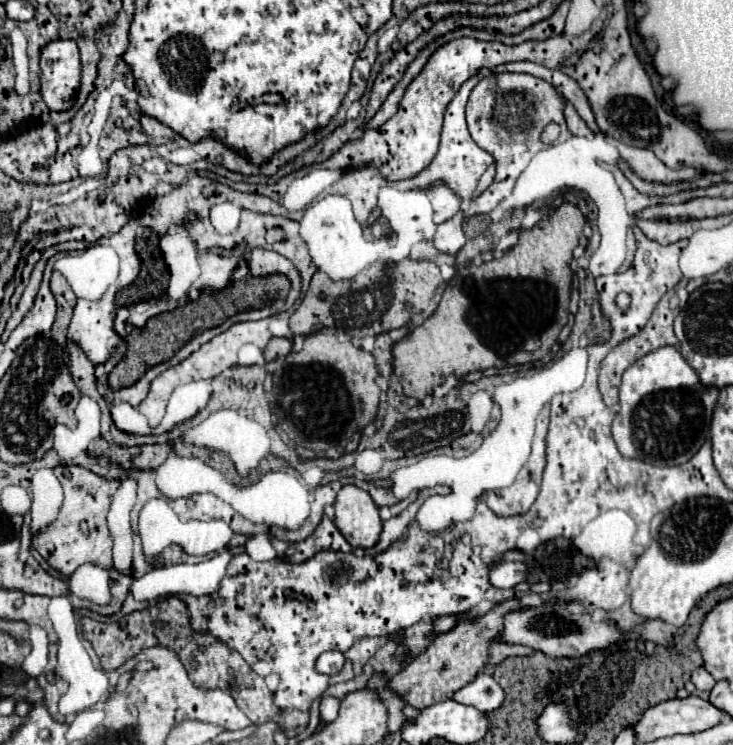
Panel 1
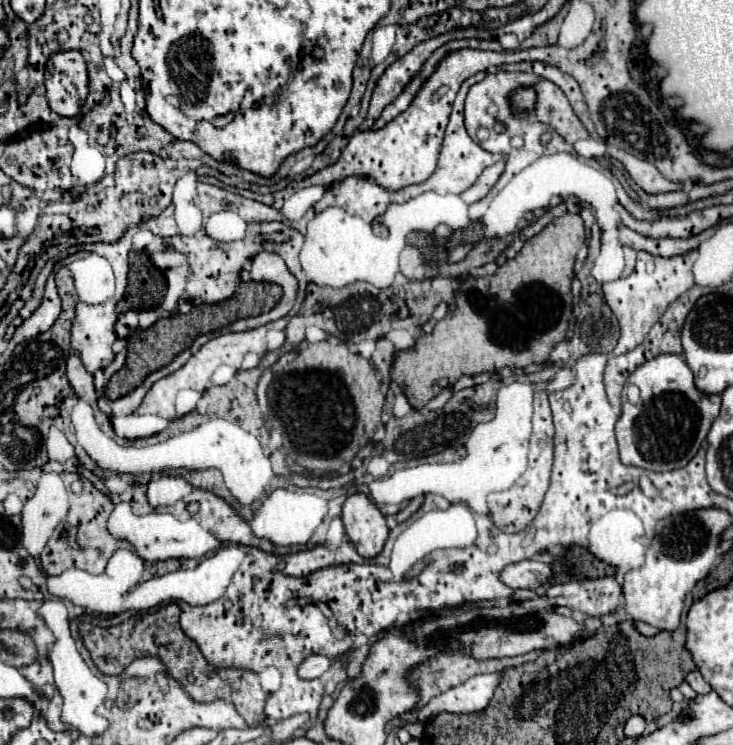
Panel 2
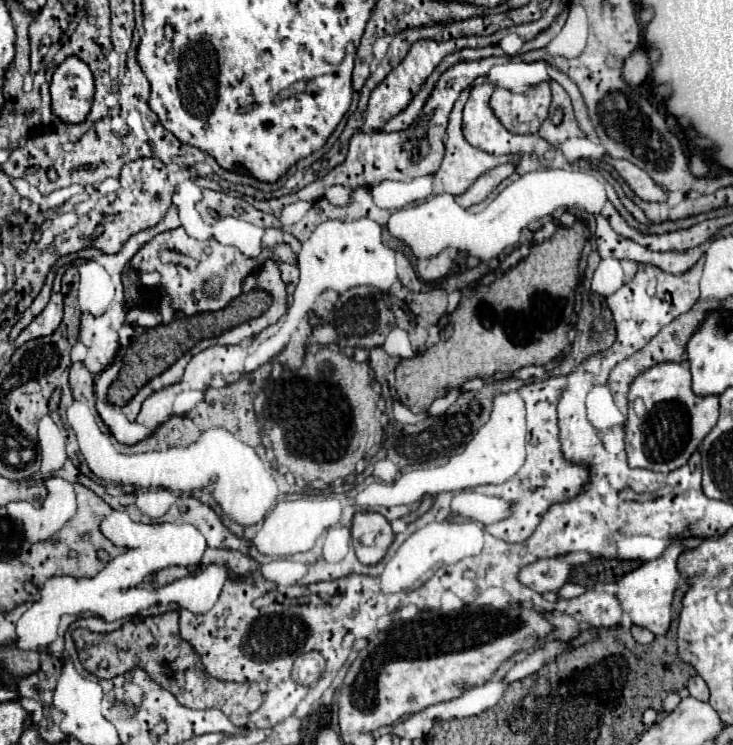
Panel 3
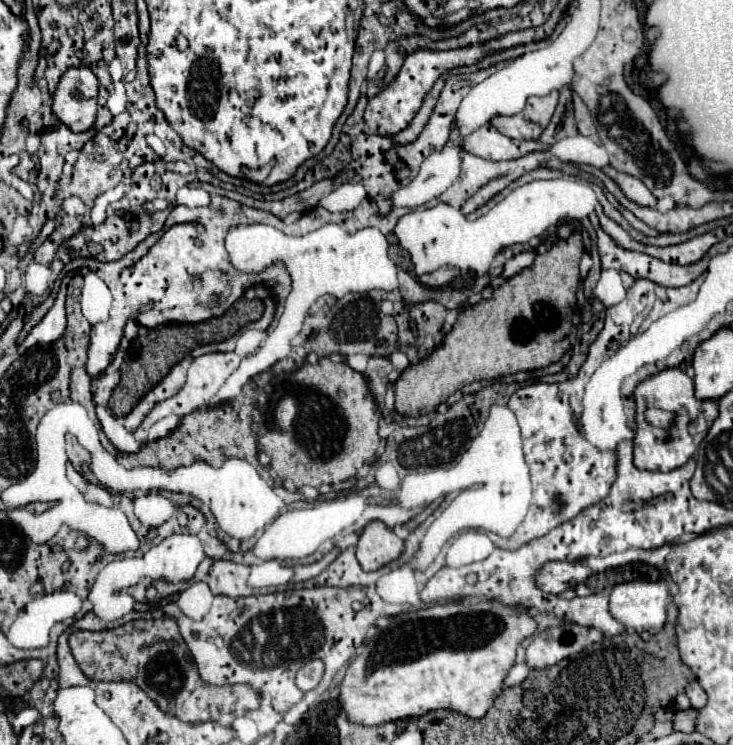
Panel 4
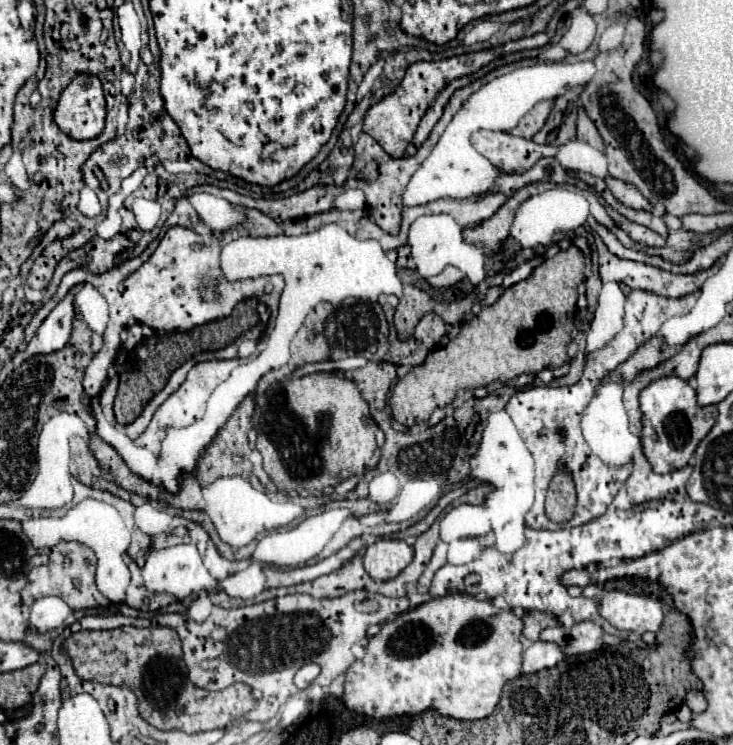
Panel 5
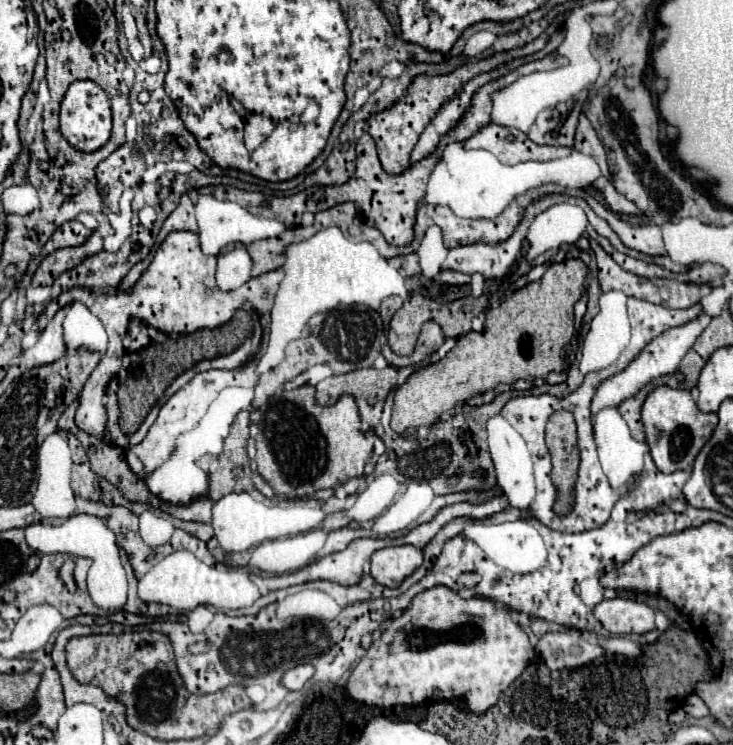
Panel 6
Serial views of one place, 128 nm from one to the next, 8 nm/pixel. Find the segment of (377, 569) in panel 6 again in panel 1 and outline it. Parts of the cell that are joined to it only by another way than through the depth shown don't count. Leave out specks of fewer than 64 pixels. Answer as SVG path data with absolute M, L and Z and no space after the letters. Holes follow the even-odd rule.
M344 486L336 498L334 524L352 548L372 548L382 532L378 506L370 494L358 486Z

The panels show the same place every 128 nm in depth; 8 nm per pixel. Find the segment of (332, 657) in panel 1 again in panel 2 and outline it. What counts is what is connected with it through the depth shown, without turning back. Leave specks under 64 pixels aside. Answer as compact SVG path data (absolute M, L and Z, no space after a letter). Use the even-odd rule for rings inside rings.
M312 654L308 658L304 658L298 666L298 676L304 678L304 680L314 680L314 678L320 678L334 662L326 656L318 656L318 654Z

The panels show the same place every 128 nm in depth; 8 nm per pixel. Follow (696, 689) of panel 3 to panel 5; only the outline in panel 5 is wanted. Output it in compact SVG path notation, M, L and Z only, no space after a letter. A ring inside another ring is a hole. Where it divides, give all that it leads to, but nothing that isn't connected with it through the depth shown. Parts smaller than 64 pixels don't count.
M690 690L690 692L686 694L686 700L684 700L684 702L686 702L688 708L692 710L692 714L700 714L700 712L706 710L706 698L704 698L704 694L698 692L698 690Z

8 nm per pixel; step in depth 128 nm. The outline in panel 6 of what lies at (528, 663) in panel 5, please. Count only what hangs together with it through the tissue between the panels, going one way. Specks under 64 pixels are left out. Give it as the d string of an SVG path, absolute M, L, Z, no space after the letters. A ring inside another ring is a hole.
M578 630L544 634L536 646L536 652L544 658L550 670L562 670L564 666L576 668L604 654L604 650L598 646L598 642L594 642L594 638L584 638Z

